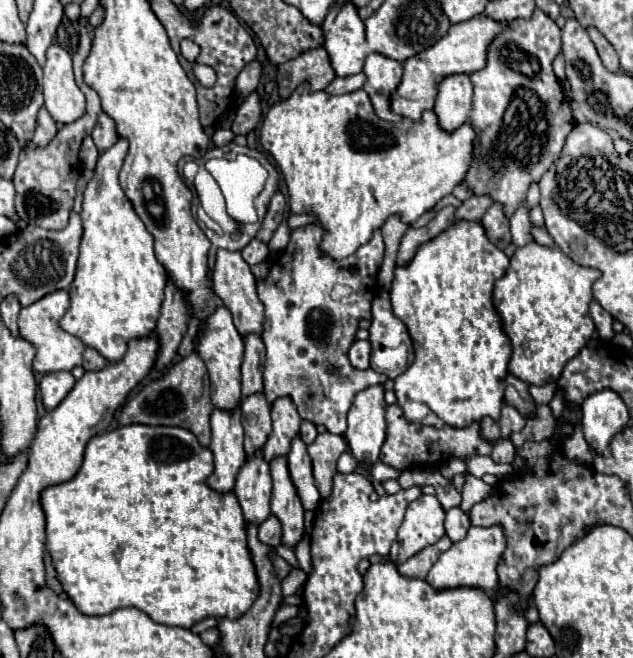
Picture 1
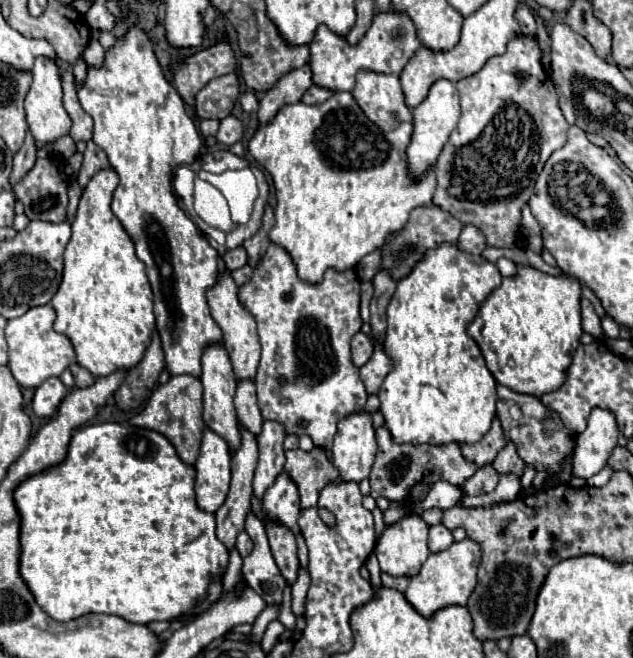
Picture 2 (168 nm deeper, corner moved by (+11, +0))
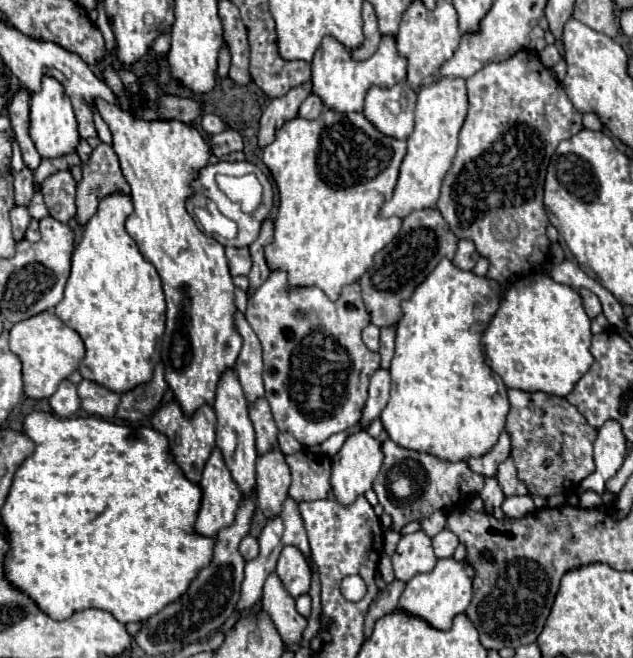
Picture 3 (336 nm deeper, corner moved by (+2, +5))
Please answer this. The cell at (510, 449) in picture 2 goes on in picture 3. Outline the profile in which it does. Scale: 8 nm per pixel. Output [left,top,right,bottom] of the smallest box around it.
[496,458,528,496]

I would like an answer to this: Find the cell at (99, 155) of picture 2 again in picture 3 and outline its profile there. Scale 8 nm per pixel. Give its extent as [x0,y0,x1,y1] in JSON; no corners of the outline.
[76,144,130,226]

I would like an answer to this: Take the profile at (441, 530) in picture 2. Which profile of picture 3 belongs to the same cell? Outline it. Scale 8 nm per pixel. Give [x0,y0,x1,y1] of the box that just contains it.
[432,528,458,558]

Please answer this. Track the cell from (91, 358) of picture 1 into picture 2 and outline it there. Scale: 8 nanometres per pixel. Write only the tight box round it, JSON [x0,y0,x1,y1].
[69,363,95,387]

